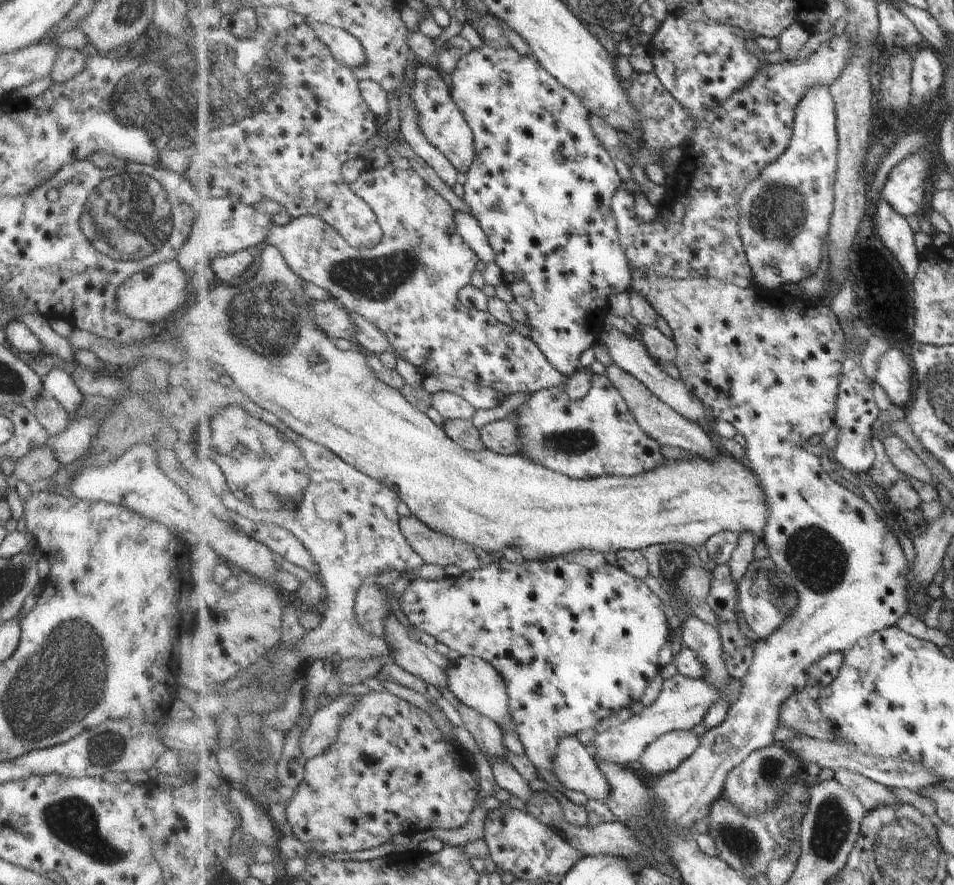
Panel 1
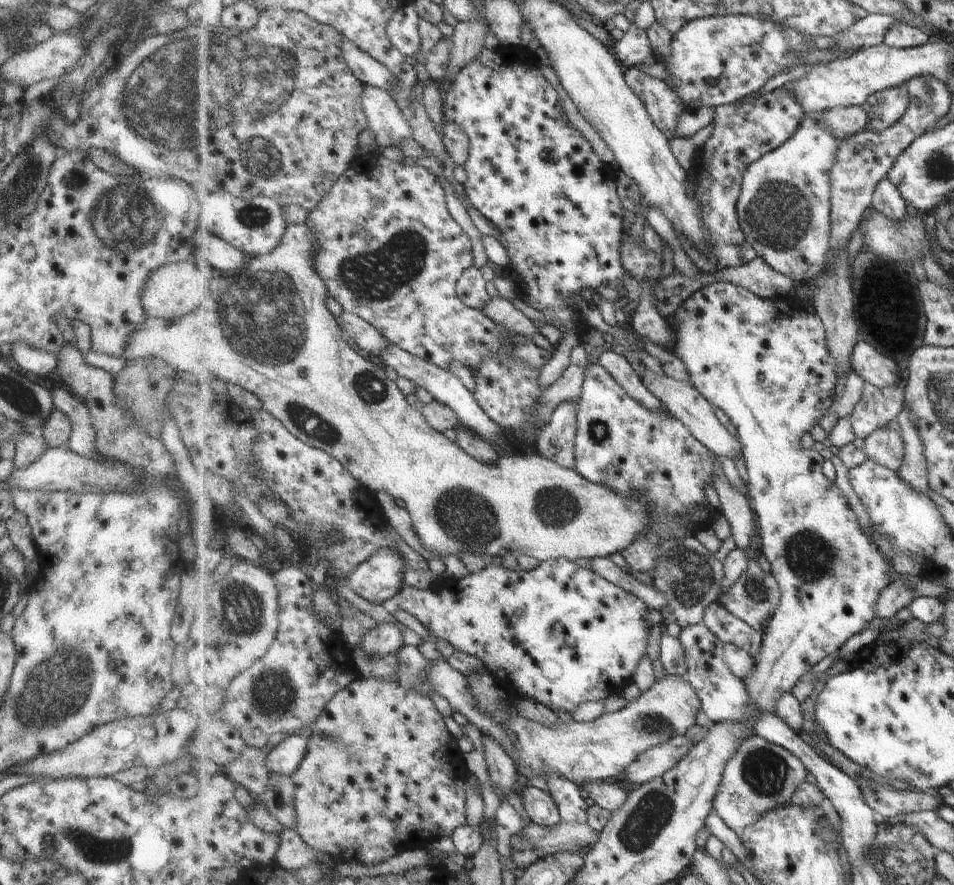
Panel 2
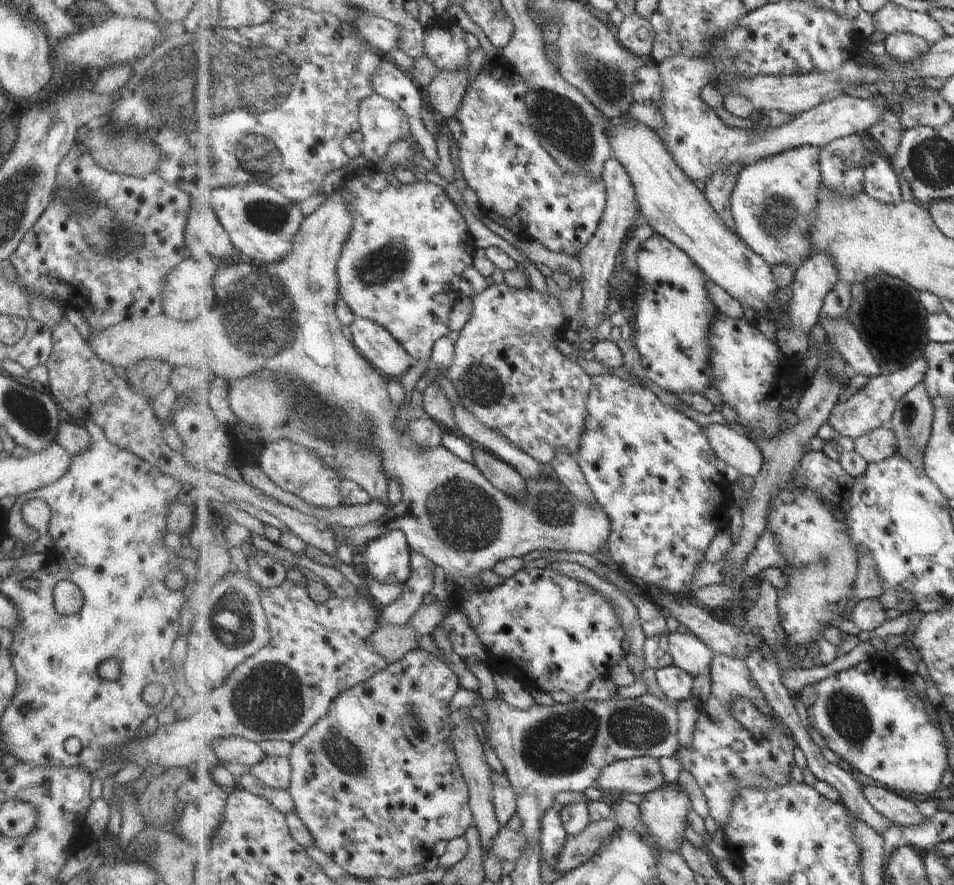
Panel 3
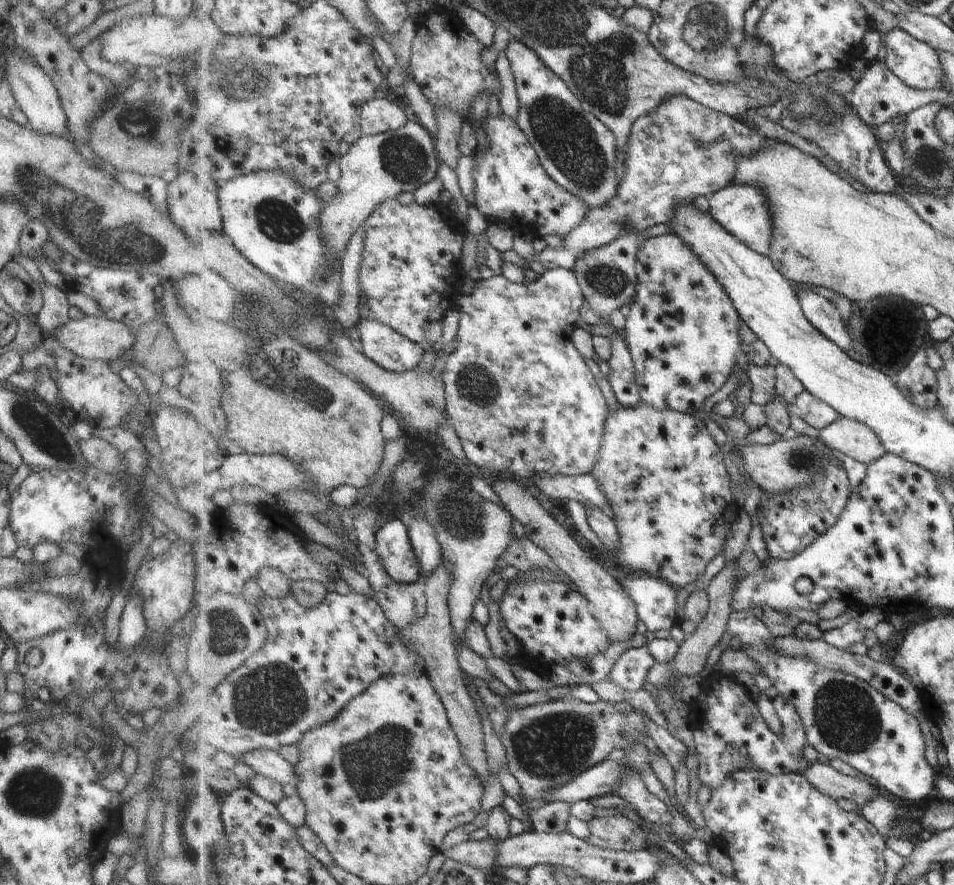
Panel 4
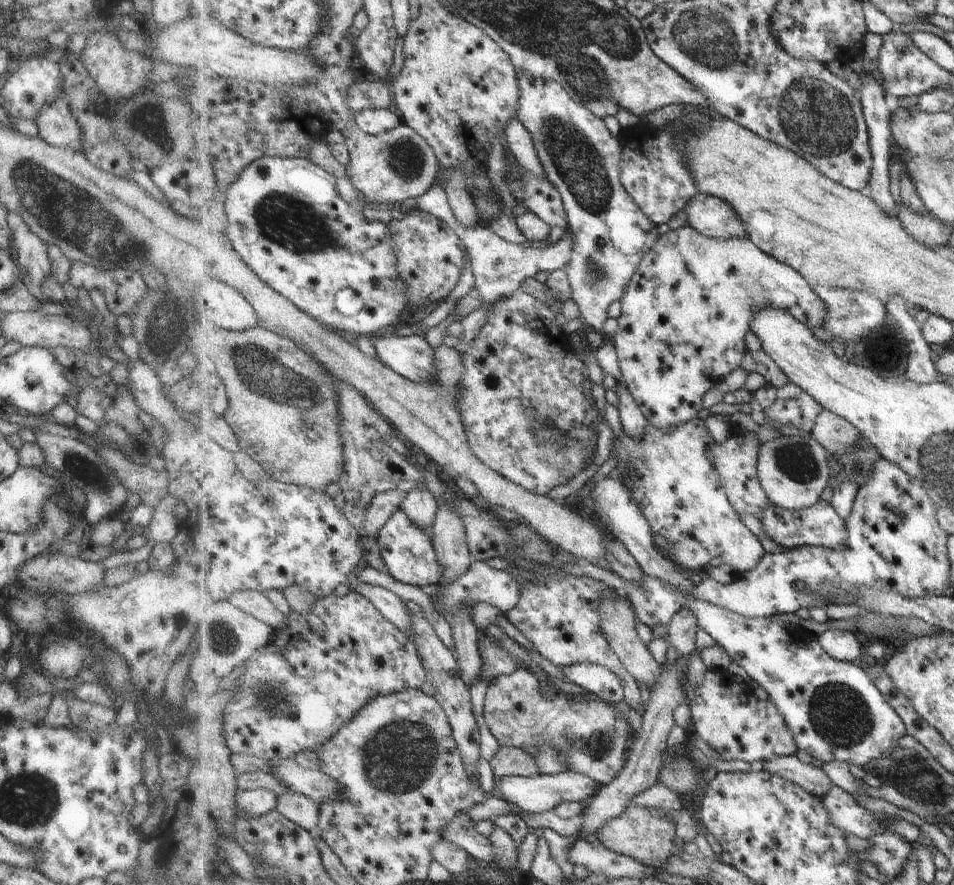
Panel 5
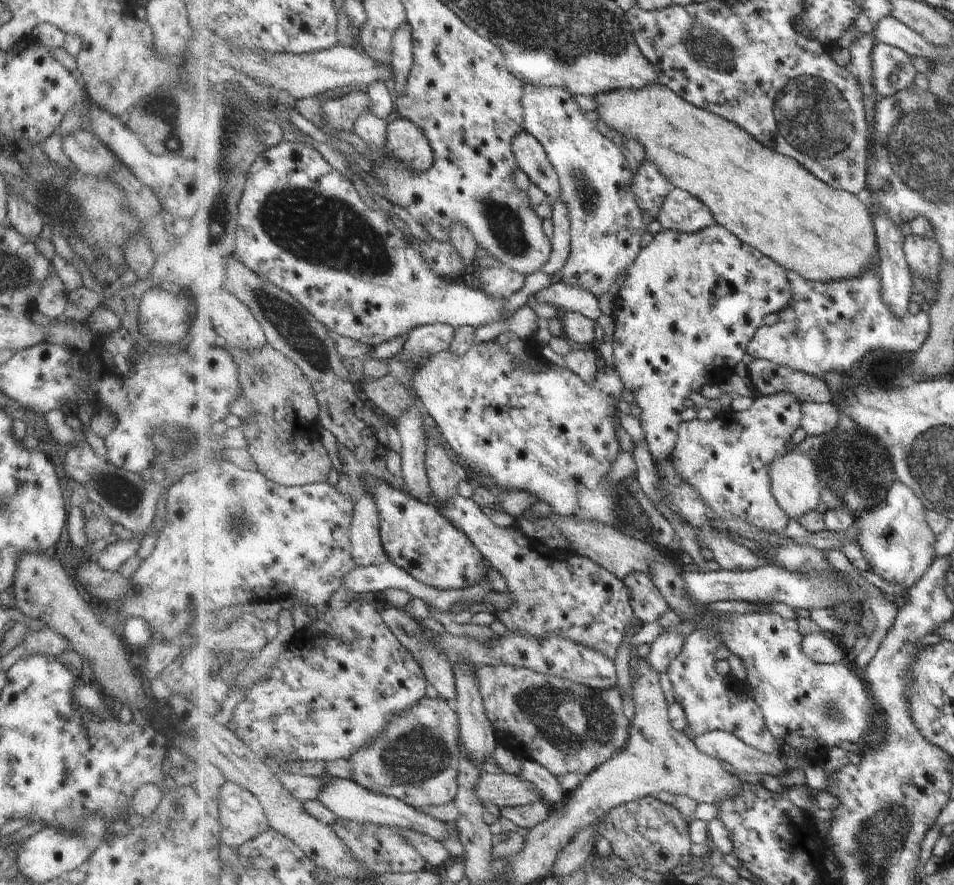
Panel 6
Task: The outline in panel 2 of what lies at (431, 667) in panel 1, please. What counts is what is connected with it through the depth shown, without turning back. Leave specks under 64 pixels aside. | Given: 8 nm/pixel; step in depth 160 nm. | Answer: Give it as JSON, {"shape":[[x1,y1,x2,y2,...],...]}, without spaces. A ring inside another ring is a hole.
{"shape":[[443,659,433,660,431,664,426,676,432,688,447,699,454,711,475,725,481,734,491,736,503,744,521,773,522,783,533,775,544,778,547,771,559,771,579,787,588,781,619,776,651,748,668,743,675,736,687,734,698,724,698,713,702,710,701,700,693,686,681,676,668,675,659,678,651,691,641,692,636,700,629,702,623,709,603,714,593,721,560,721,553,727,517,714,510,715,505,723,497,723,473,701,469,684,461,672]]}

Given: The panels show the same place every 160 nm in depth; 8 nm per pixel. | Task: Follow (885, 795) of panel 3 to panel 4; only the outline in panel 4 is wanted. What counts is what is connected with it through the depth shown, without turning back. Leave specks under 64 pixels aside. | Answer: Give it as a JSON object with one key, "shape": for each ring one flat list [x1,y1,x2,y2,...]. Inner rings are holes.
{"shape":[[814,762,805,770,804,775,811,784,815,785,815,788,827,796,835,800,847,798,861,807,881,794,877,786,872,786,861,778,841,774,829,764]]}

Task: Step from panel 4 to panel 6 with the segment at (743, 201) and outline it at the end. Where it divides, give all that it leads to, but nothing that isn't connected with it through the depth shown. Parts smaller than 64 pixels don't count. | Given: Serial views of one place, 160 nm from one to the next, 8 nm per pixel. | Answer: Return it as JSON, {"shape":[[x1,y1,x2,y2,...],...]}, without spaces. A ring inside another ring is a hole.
{"shape":[[680,188,669,193,657,220,662,230,671,229,689,234,718,224,712,210,700,198]]}

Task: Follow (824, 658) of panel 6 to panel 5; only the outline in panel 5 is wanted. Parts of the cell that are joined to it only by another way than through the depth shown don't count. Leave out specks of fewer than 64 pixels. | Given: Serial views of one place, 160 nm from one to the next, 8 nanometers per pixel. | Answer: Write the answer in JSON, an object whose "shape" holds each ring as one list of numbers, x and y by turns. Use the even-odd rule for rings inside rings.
{"shape":[[831,629,817,637,829,656,843,662,859,661,861,650,864,650,864,646,861,645,853,631]]}

